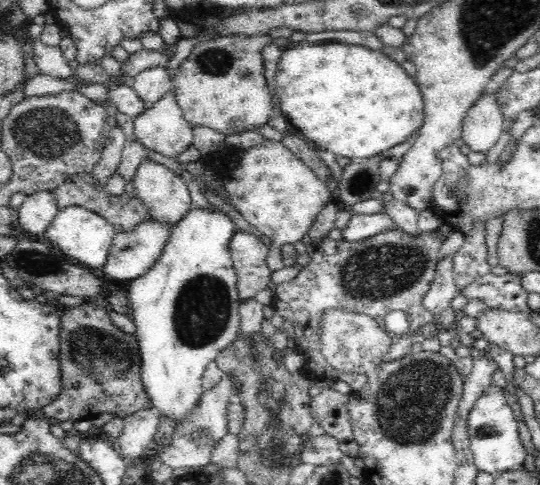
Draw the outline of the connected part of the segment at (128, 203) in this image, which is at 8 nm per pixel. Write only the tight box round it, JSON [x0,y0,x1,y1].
[52,172,150,233]

